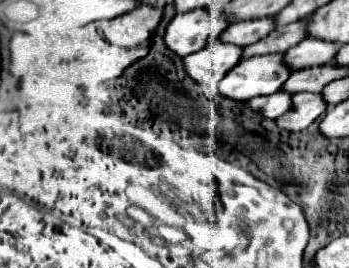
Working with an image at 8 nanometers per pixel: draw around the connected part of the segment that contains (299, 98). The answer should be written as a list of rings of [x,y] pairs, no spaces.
[[[296,93],[292,99],[294,109],[276,119],[278,127],[288,131],[304,131],[328,109],[326,99],[320,93]]]

